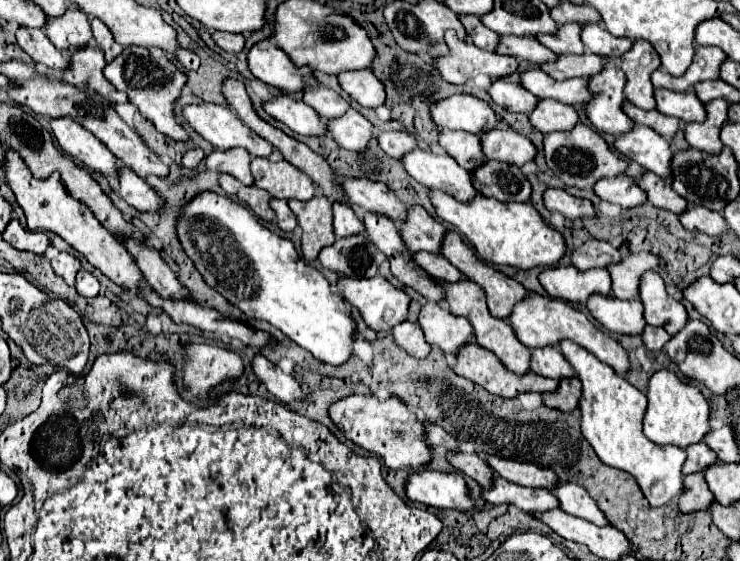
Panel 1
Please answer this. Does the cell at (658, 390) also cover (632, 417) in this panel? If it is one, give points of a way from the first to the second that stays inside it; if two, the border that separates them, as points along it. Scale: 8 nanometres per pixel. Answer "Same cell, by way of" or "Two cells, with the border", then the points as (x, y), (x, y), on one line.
Two cells, with the border (645, 393), (648, 400), (646, 416), (643, 420), (645, 436), (660, 445), (673, 445), (685, 449)

